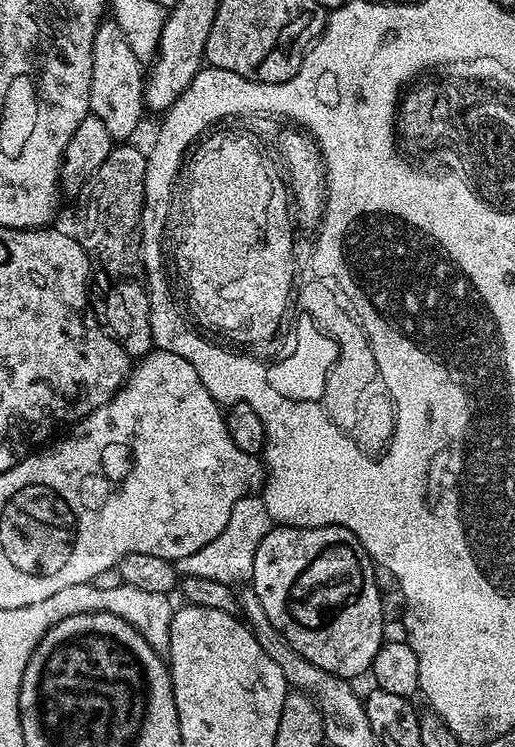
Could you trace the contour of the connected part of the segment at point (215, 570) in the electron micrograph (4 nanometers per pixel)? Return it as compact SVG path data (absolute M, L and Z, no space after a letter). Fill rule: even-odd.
M256 494L243 496L234 504L230 519L222 533L202 546L202 549L175 561L176 571L181 577L194 576L227 584L235 584L234 582L240 580L249 581L251 579L249 569L253 564L254 554L257 553L258 546L273 524L271 512L266 510L263 497Z

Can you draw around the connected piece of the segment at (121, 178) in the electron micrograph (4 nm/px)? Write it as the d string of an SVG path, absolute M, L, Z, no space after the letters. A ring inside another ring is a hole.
M120 142L110 150L110 154L106 158L106 162L102 162L102 166L98 166L98 170L88 179L84 185L84 191L79 197L80 203L80 232L78 231L78 239L80 245L86 250L89 261L93 265L96 264L104 271L104 276L108 279L108 293L104 296L104 316L102 312L102 320L106 325L107 331L122 346L122 350L126 350L129 358L143 358L153 351L152 331L150 330L150 302L148 301L148 285L144 274L144 257L142 255L142 217L144 214L144 179L146 178L146 166L148 165L147 155L143 151L139 152L135 148L135 143Z

